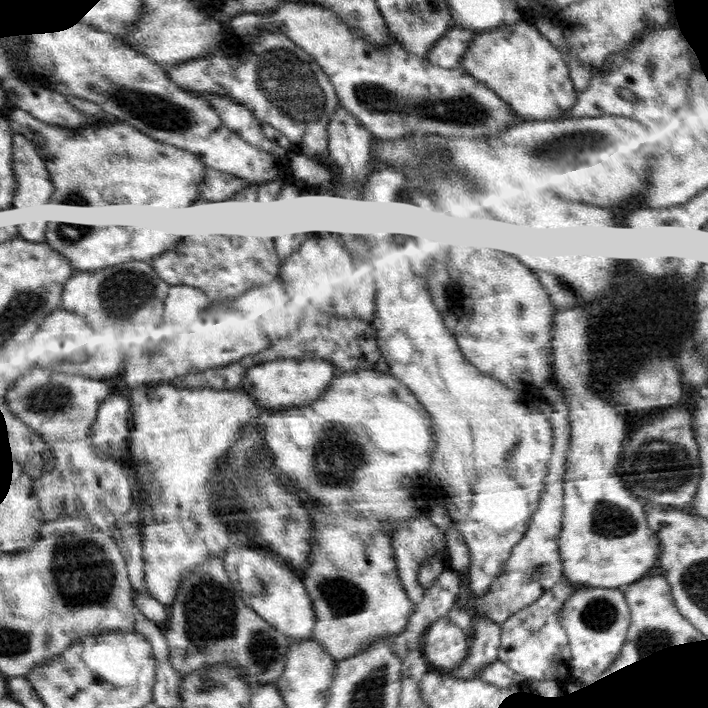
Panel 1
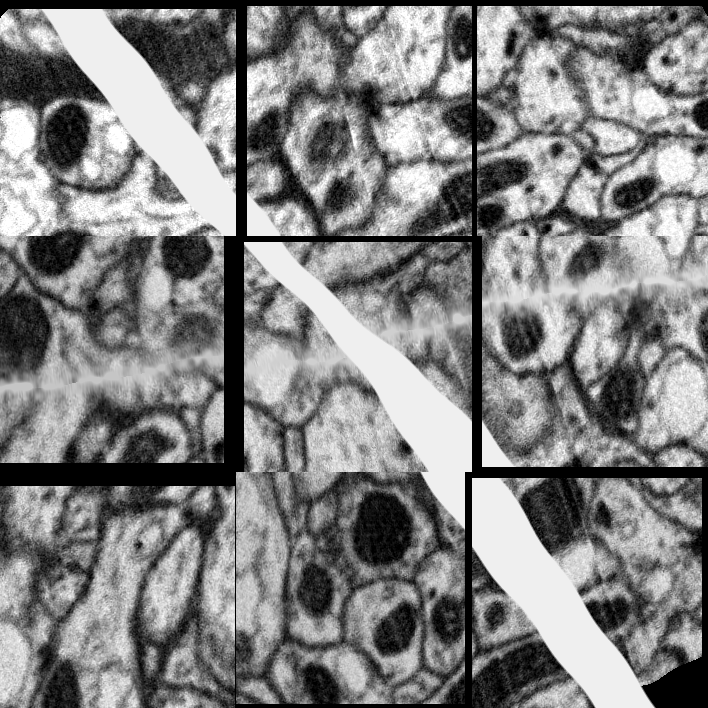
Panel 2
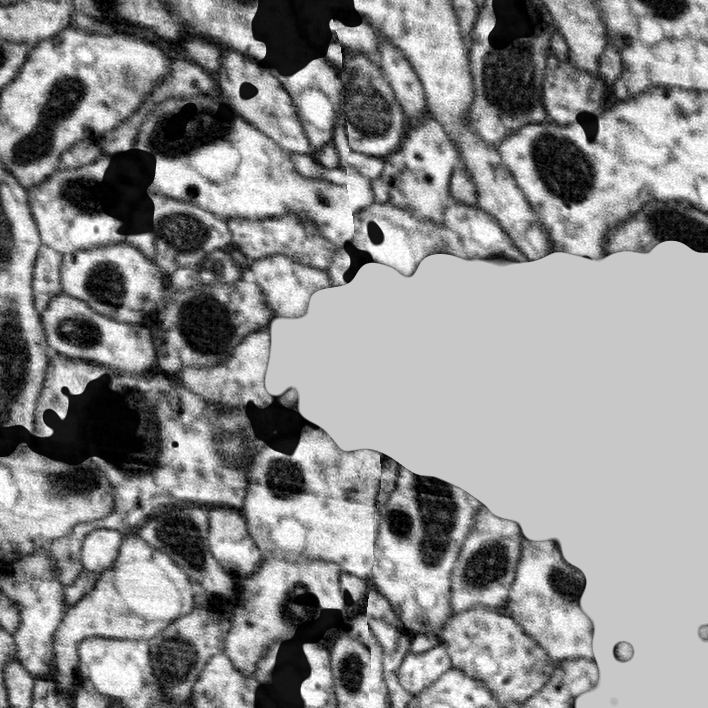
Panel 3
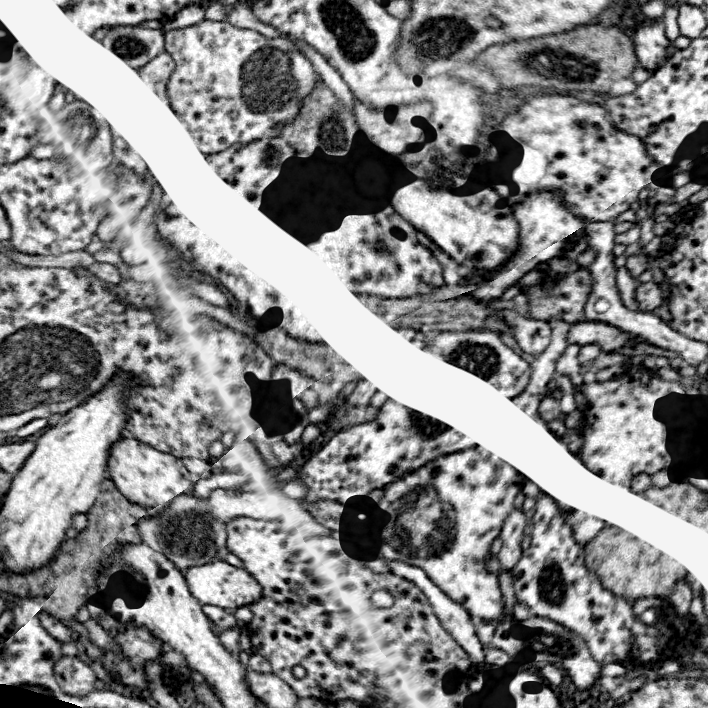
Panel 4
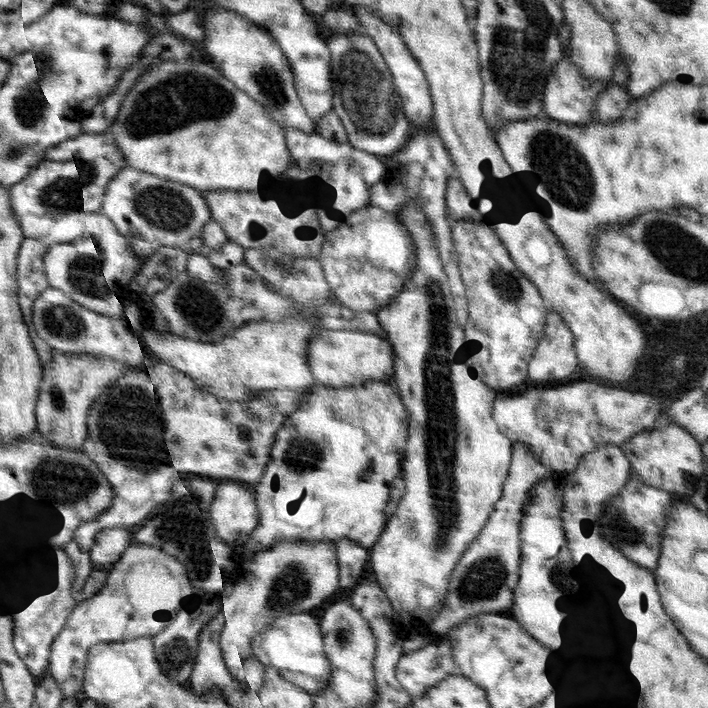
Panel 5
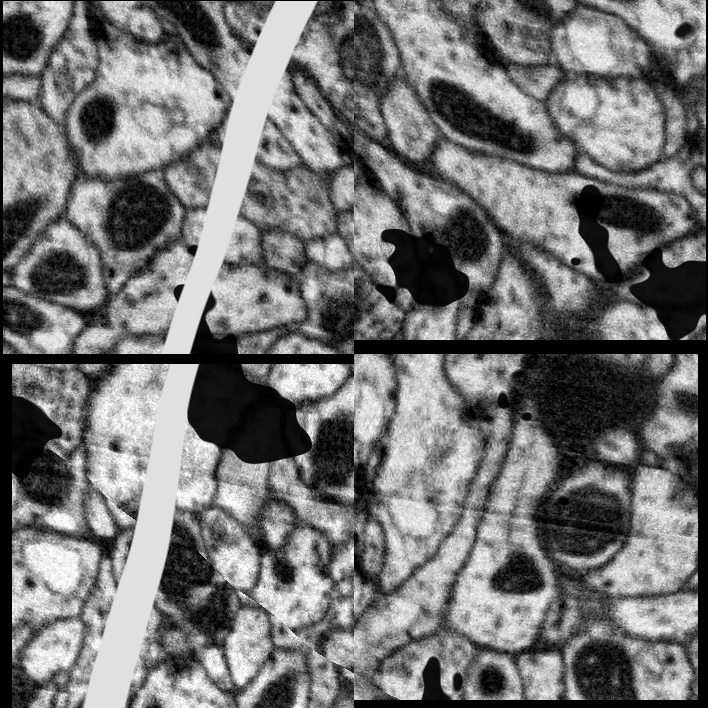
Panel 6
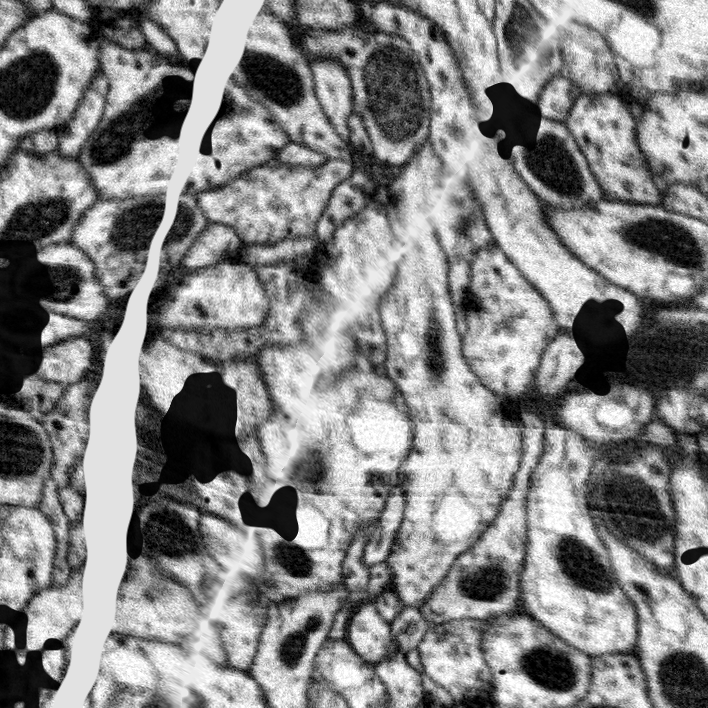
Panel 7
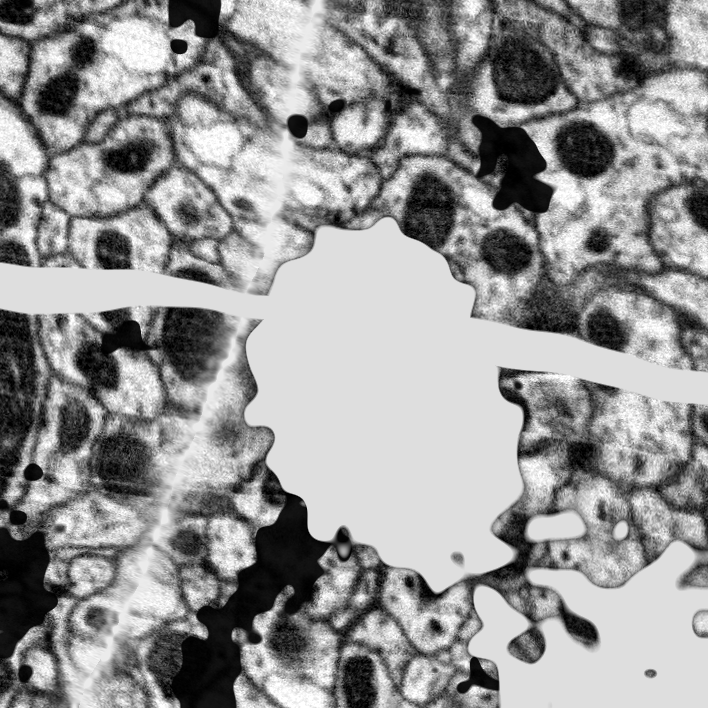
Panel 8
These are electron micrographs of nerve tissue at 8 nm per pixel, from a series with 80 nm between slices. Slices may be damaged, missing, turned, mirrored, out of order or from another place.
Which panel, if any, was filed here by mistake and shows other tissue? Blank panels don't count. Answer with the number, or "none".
4

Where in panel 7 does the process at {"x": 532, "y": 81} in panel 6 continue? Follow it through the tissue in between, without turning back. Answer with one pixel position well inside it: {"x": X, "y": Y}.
{"x": 557, "y": 100}

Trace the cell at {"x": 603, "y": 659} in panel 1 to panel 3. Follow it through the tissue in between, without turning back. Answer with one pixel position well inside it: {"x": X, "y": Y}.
{"x": 484, "y": 643}

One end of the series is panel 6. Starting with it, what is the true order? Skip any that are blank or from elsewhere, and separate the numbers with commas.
6, 1, 7, 5, 3, 2, 8

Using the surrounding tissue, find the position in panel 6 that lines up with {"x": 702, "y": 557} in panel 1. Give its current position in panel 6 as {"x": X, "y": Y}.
{"x": 600, "y": 637}

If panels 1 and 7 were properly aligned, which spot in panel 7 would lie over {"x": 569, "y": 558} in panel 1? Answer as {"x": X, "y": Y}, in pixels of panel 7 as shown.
{"x": 519, "y": 589}

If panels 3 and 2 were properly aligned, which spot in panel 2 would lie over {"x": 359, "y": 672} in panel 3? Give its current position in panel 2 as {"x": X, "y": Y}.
{"x": 623, "y": 190}

